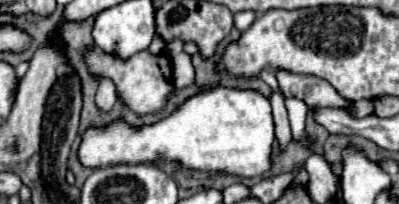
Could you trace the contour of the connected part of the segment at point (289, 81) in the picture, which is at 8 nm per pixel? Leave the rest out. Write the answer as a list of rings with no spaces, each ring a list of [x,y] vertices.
[[[276,72],[280,90],[286,98],[298,98],[306,102],[310,108],[352,108],[354,102],[338,96],[334,86],[326,84],[326,80],[308,76],[308,74],[292,74],[292,72]]]

